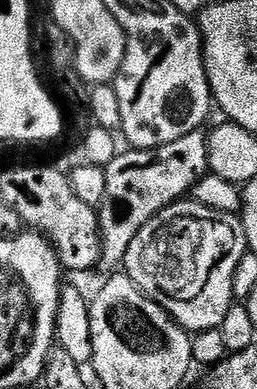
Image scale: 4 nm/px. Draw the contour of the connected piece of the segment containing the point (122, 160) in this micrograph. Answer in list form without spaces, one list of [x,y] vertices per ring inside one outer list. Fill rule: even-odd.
[[[200,130],[191,132],[186,138],[178,138],[178,142],[173,144],[158,146],[150,150],[134,148],[121,151],[115,155],[108,166],[104,168],[106,194],[104,195],[104,203],[99,205],[98,208],[100,235],[103,241],[101,246],[103,267],[112,268],[108,270],[119,269],[123,265],[124,255],[126,250],[129,249],[131,242],[133,242],[135,235],[164,208],[170,207],[177,201],[183,201],[191,193],[193,186],[203,176],[209,175],[209,172],[208,141],[205,133]]]

